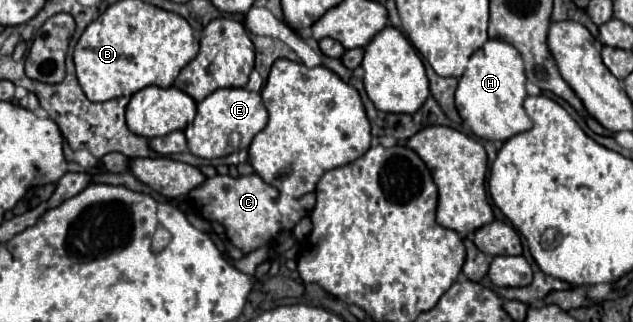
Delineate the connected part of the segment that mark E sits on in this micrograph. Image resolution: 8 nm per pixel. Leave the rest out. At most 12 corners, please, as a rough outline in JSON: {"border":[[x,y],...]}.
{"border":[[221,88],[185,130],[191,154],[219,158],[247,148],[269,120],[261,94]]}

